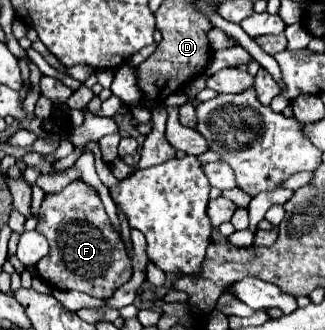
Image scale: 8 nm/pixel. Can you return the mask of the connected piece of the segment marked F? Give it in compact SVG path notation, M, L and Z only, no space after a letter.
M72 181L68 187L64 187L60 193L46 195L38 213L38 231L48 239L50 243L50 253L36 263L36 271L42 281L46 281L52 289L62 289L62 291L80 291L90 297L98 299L108 299L112 293L122 287L130 277L132 277L132 263L130 257L126 255L126 249L120 241L120 235L114 231L114 227L108 221L108 215L102 207L100 197L92 187L84 181Z

